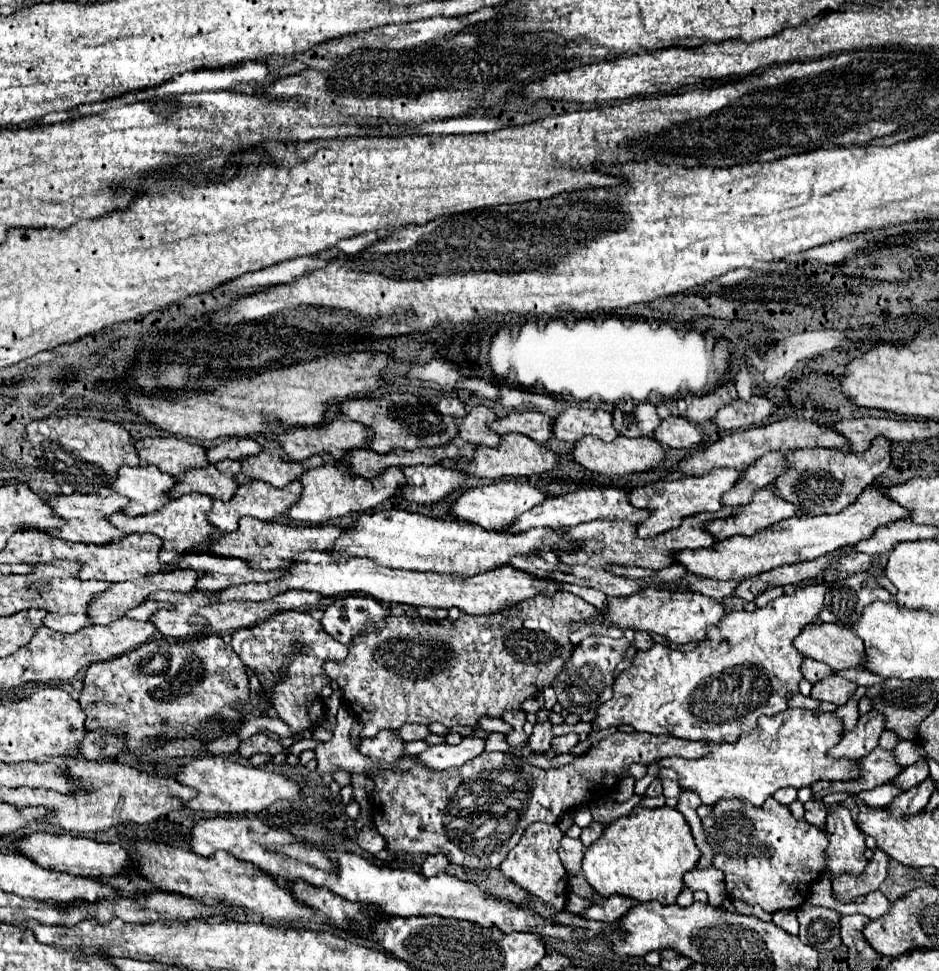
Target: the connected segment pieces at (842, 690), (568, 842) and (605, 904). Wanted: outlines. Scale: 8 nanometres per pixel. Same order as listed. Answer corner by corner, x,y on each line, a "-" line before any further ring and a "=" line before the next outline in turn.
830,675
812,687
812,699
830,701
834,705
844,705
852,697
854,689
856,689
856,683
840,675
=
562,837
560,847
558,847
562,865
566,867
566,871
570,875
578,875
580,873
580,863
584,857
584,845
580,843
580,839
572,839
572,837
=
612,895
608,899
602,899
602,903
596,903
596,905
588,907
586,911
582,911
580,917
604,921
604,923
616,923
634,905
636,905
634,899
628,899
628,897
622,897
622,895

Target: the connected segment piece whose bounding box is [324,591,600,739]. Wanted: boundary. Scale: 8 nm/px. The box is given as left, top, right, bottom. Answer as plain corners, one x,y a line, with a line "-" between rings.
556,591
556,595
552,595
552,599
544,597
544,595
536,595
536,599
528,599
528,603
518,603
516,607
506,607
504,611
498,611
496,615
462,615
460,619
452,621
450,619
422,619
422,617
416,617
416,615
402,615
402,617
394,617
390,615
386,619
386,627
384,629
366,629
362,633
358,633
352,643
348,645
350,647
350,653
346,659
338,661
338,663
326,663
324,665
324,671
330,679
338,681
338,685
342,687
344,691
344,703
348,705
348,709
360,717
360,721
364,723
364,729
360,733
362,739
366,737
374,737
378,731
382,729
398,729
400,725
404,723
422,723
422,725
428,725
428,723
442,723
444,727
452,729
452,727
472,727
476,729
480,719
482,717
502,717
506,711
522,711
522,703
530,697
534,697
536,693
542,693
546,687
552,685
554,677
562,671
562,667
566,665
566,661
570,659
572,655
572,649
574,645
570,643
570,633
578,627
582,627
584,623
588,623
588,619
592,619
592,615
598,615
600,611
586,603
582,597
576,597
568,591

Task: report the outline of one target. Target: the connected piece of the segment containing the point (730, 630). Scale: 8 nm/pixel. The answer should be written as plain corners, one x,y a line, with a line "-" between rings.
816,581
812,585
796,589
792,595
782,595
752,613
732,611
720,621
718,627
708,633
706,641
698,643
696,649
688,653
674,651
670,647
664,647
662,643
654,643
648,651
638,651
634,655
634,665
618,675
612,699
598,707
592,721
592,731
626,723
632,725
636,731
720,745
734,743
740,735
758,729
758,717
762,713
774,717
776,713
788,709
788,699
798,693
798,683
804,679
800,671
804,655
794,647
794,639
806,625
818,621
828,585
832,583

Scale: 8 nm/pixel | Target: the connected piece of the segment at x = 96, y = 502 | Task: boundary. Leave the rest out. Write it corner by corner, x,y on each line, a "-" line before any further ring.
74,493
70,497
56,497
52,501
48,501
54,509
54,513
62,519
66,519
66,525
60,529
48,529
46,533
60,537
60,539
68,539
74,543
84,543
84,545
100,545
100,543
112,543
112,539
124,539
124,531
118,531
112,523
110,523
110,515
122,511
128,505
128,499
124,499
122,495
110,493
110,495
82,495
82,493

